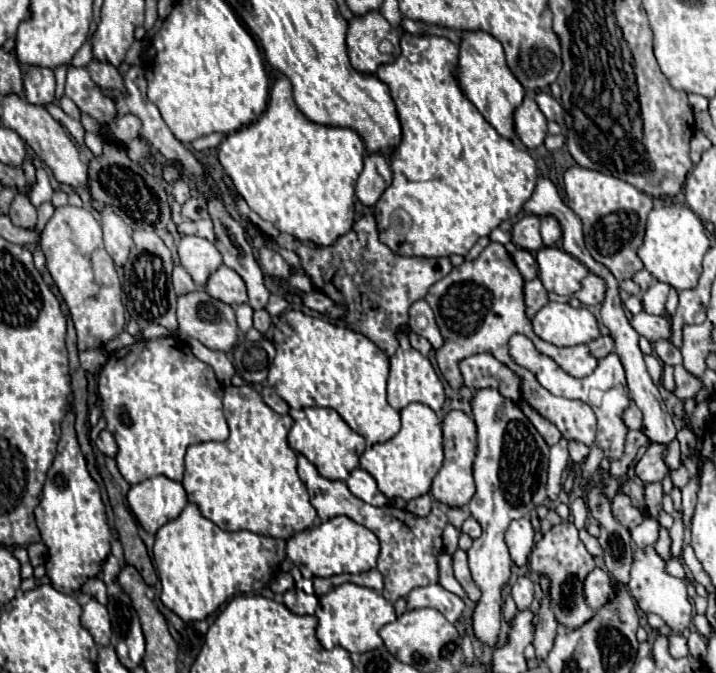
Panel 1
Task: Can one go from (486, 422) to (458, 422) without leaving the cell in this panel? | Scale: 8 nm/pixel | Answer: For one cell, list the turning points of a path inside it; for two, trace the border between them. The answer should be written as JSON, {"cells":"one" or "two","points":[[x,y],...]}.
{"cells":"two","points":[[470,502],[476,493],[476,486],[474,486],[473,477],[473,461],[474,452],[477,452],[477,426],[474,426],[472,416]]}

